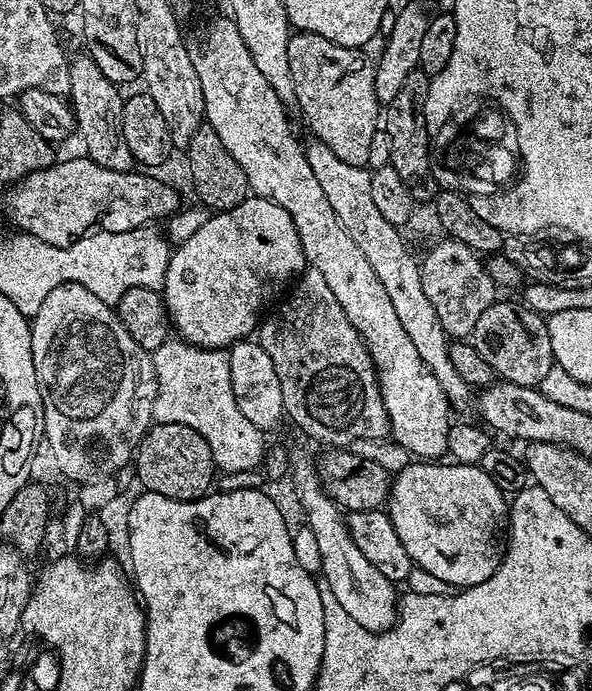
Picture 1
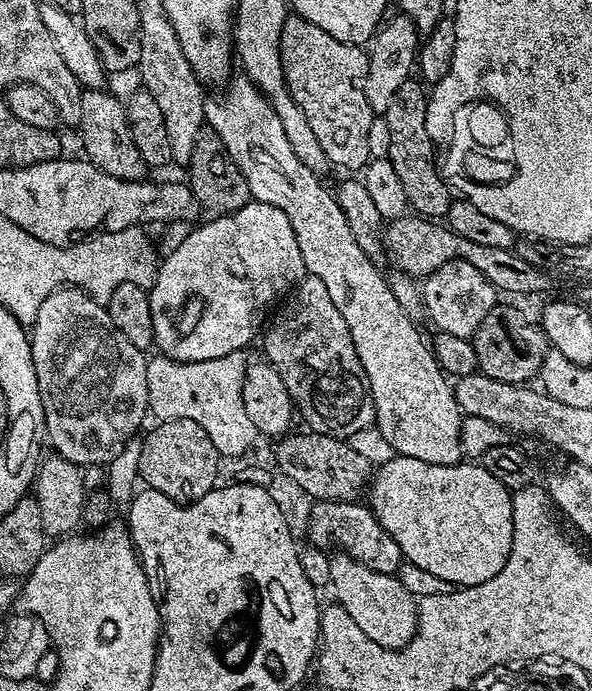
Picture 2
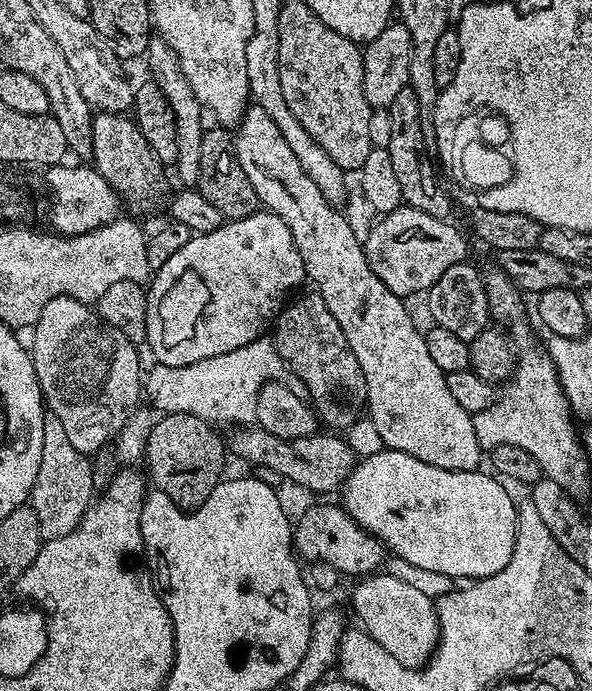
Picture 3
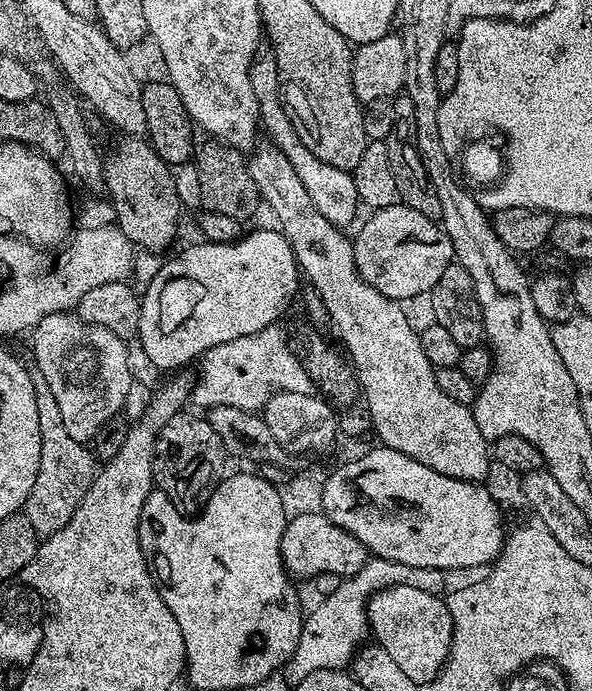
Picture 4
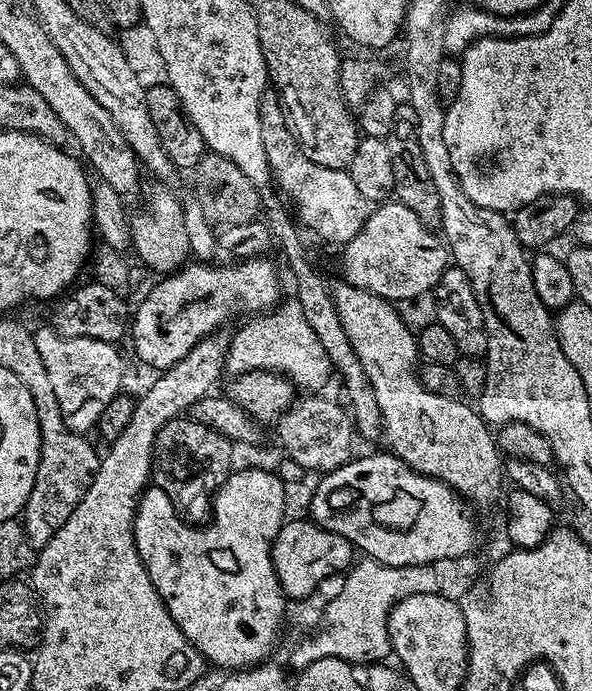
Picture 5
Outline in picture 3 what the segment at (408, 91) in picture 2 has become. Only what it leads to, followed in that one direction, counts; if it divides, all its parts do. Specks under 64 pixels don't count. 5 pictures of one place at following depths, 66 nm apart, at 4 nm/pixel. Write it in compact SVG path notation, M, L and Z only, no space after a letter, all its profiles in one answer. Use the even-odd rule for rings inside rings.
M409 86L398 90L394 102L388 107L390 116L390 142L387 150L390 162L394 162L394 174L398 177L400 199L405 205L416 207L425 214L447 221L452 212L452 200L444 193L440 180L436 177L437 165L433 157L424 153L424 132L420 129L420 115L422 109L414 90ZM432 160L433 164L432 165ZM436 167L436 168L435 168Z

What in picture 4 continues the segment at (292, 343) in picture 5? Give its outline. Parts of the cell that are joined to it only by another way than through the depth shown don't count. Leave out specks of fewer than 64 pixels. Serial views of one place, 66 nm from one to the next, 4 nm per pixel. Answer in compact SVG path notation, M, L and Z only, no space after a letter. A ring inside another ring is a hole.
M279 323L271 324L269 328L258 330L258 334L246 334L246 338L234 338L234 342L222 342L218 346L211 348L210 351L205 352L198 364L198 367L200 367L200 377L198 377L197 380L194 380L194 383L190 388L191 403L193 405L196 403L197 406L201 408L200 410L207 410L214 406L238 406L247 412L254 412L263 409L265 400L268 399L273 390L277 392L297 391L299 384L296 383L299 382L300 376L303 377L305 375L304 361L299 355L297 355L297 353L295 356L295 354L288 349L288 336L282 329L280 329L280 327L281 325Z

